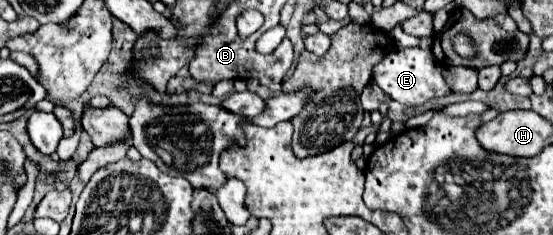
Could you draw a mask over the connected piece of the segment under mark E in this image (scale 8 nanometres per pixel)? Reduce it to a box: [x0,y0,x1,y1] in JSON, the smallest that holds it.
[372,48,450,106]

